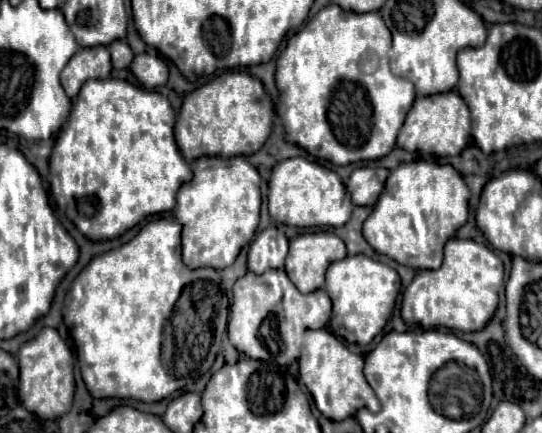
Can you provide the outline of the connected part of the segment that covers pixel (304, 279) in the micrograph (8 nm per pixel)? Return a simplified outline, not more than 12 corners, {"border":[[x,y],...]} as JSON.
{"border":[[335,233],[289,241],[285,271],[299,291],[325,285],[329,263],[345,259]]}

